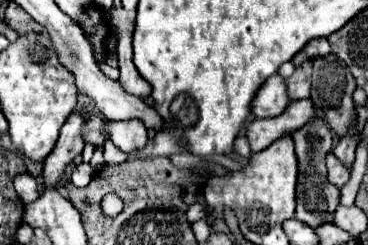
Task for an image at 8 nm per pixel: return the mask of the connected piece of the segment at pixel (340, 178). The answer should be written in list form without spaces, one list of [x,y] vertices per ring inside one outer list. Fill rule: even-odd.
[[[328,153],[326,165],[328,165],[328,181],[334,183],[336,187],[342,187],[350,179],[350,169],[344,169],[344,165],[340,165],[340,161],[336,161],[336,155]]]

